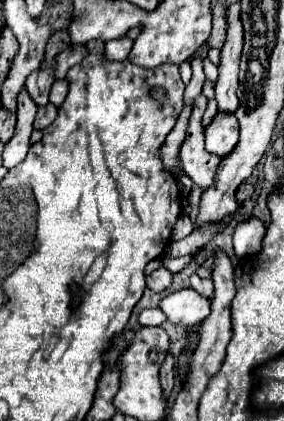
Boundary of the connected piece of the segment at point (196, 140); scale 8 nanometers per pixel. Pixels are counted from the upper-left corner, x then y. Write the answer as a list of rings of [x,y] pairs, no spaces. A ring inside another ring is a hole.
[[[200,95],[192,103],[192,115],[188,121],[186,141],[180,149],[180,163],[182,169],[190,175],[194,185],[206,189],[216,173],[216,167],[220,163],[218,155],[212,155],[204,149],[204,127],[202,127],[202,115],[206,111],[206,97]]]

